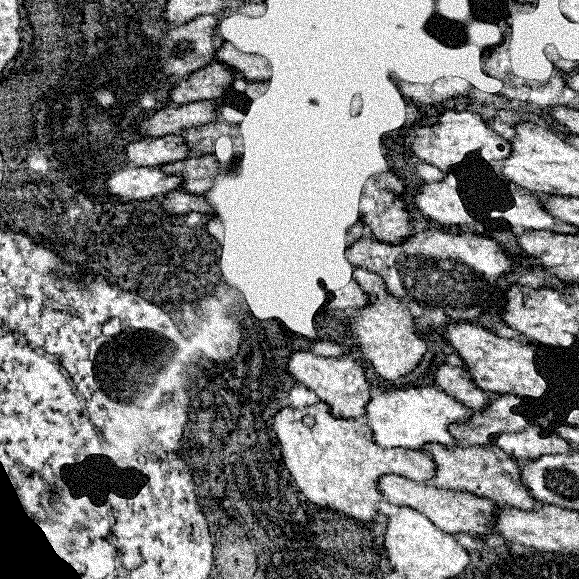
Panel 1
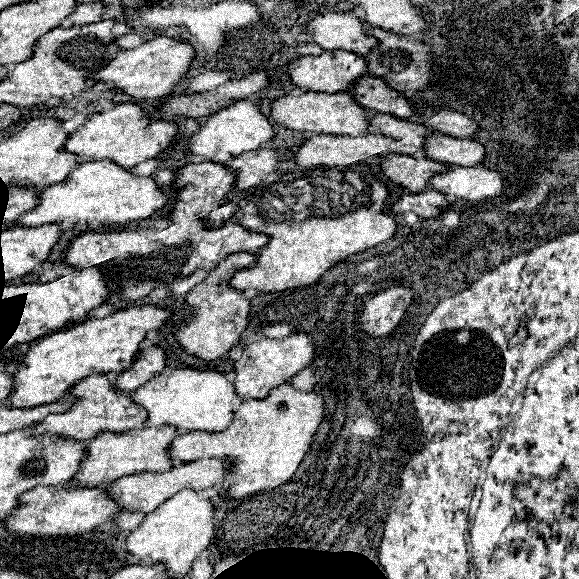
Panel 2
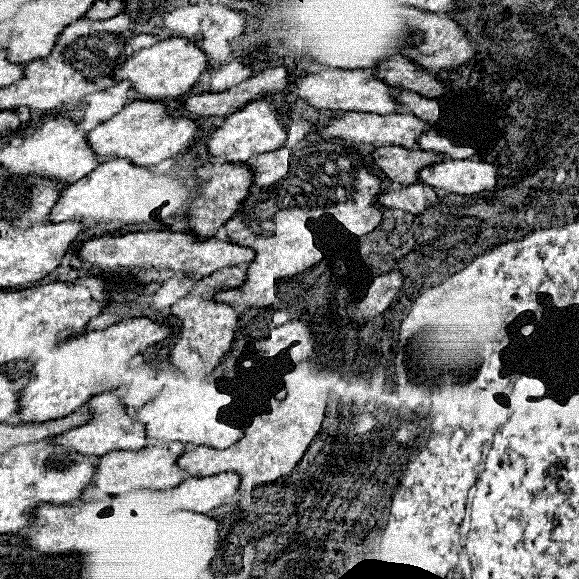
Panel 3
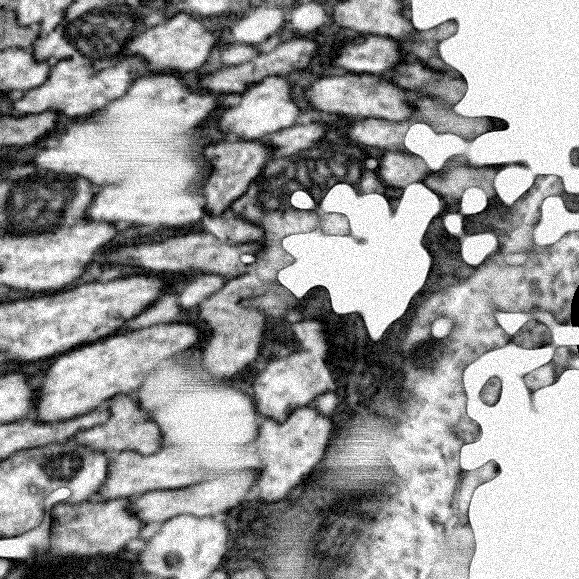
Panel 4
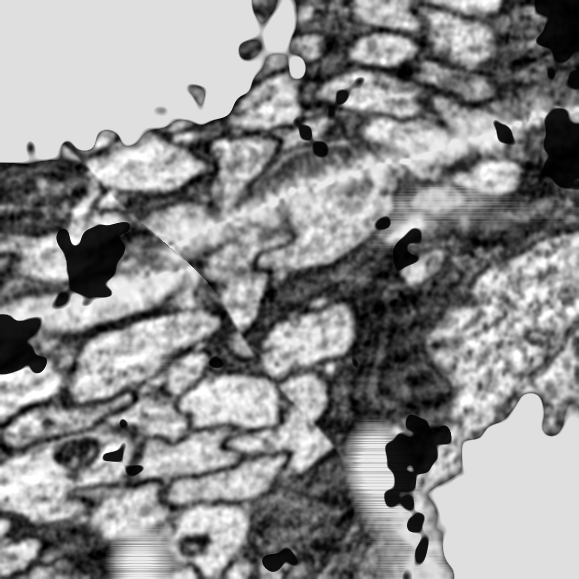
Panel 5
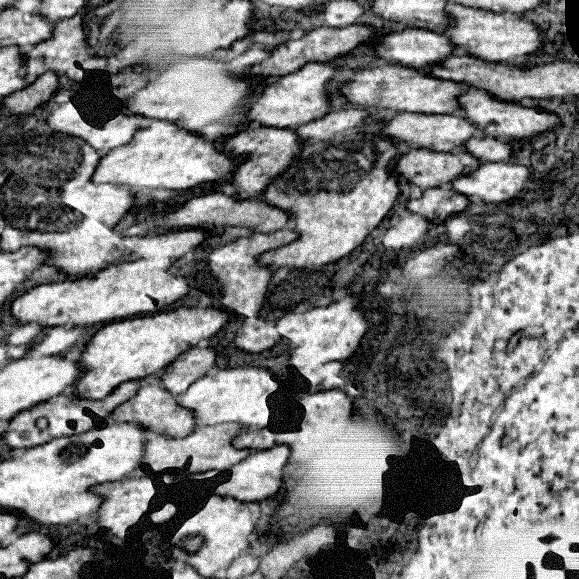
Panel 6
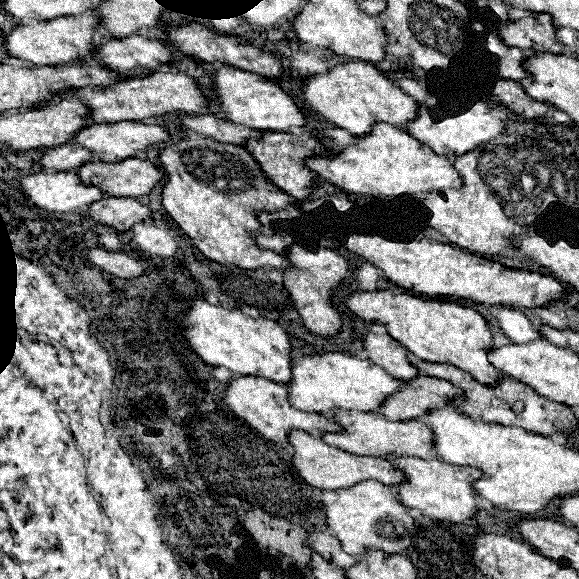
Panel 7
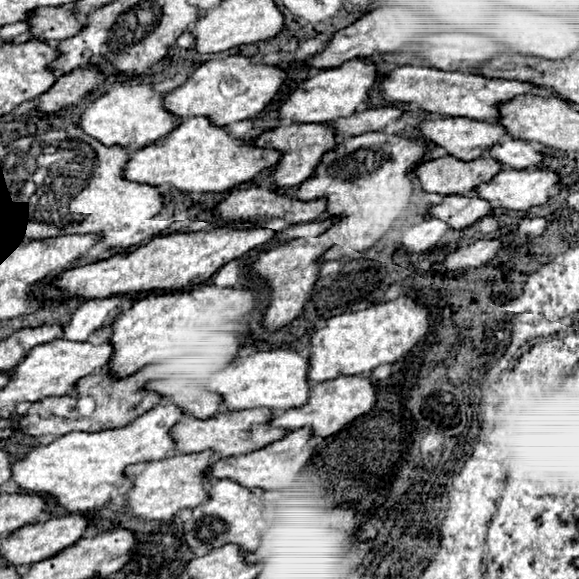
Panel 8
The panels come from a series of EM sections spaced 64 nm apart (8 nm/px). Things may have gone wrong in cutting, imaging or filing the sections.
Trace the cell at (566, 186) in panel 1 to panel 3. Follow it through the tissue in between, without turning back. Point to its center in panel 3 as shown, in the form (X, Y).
(60, 150)

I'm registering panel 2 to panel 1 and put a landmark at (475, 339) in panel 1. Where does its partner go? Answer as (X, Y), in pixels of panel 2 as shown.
(113, 325)

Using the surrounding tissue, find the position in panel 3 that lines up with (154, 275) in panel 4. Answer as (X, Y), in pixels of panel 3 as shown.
(138, 267)

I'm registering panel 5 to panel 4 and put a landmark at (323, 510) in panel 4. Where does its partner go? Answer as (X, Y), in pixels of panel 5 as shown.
(336, 500)

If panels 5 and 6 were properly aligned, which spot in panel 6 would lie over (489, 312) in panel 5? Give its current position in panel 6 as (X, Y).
(479, 315)

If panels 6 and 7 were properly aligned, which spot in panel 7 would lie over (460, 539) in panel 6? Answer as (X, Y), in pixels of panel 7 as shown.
(130, 529)

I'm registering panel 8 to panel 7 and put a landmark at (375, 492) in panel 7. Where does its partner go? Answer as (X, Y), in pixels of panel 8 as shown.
(213, 494)

